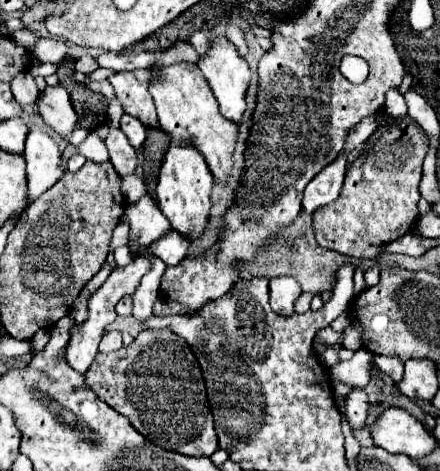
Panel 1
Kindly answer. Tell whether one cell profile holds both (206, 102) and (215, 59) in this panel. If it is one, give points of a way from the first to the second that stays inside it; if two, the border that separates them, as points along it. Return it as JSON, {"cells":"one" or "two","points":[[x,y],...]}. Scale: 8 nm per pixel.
{"cells":"two","points":[[197,64],[204,78],[210,84],[212,92],[214,92],[214,96],[219,104],[220,114],[238,127]]}

